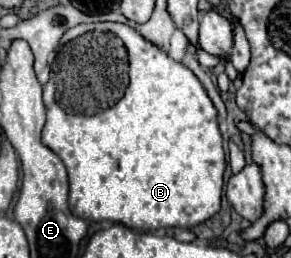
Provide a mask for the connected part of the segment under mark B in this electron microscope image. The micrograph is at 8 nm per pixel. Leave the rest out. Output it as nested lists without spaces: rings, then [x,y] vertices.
[[[98,22],[98,24],[80,24],[68,30],[58,46],[56,60],[52,62],[52,76],[44,86],[44,106],[46,106],[46,126],[42,130],[42,142],[56,152],[70,178],[70,210],[78,218],[84,220],[110,220],[122,222],[132,230],[156,230],[156,228],[192,228],[208,218],[212,218],[222,204],[222,186],[224,186],[224,170],[226,170],[226,156],[222,148],[222,134],[218,128],[218,112],[208,98],[200,80],[180,62],[172,60],[164,50],[156,44],[146,40],[128,24],[116,22]]]

